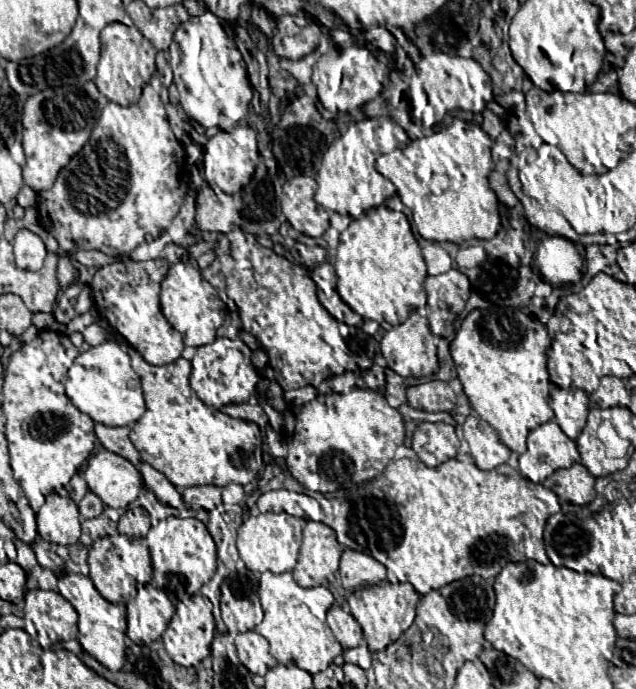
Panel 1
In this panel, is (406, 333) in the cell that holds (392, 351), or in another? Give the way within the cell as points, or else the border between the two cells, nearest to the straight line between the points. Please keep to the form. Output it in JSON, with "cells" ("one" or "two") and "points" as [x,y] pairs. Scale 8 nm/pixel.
{"cells":"one","points":[[405,347]]}

